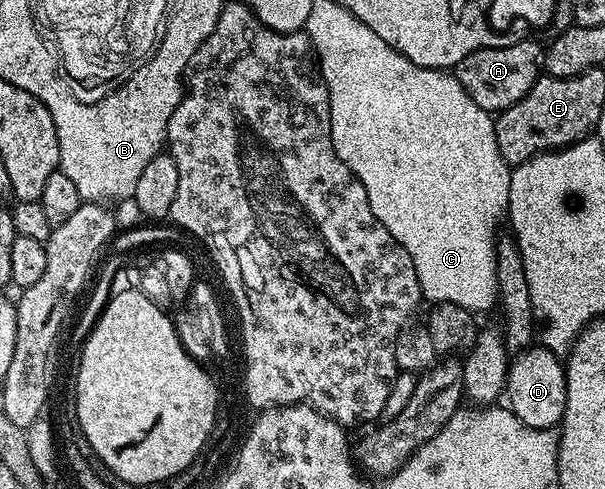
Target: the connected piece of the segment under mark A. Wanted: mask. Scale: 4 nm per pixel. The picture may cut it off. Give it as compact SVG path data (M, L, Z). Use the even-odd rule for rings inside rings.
M522 39L511 41L507 47L485 47L476 49L464 57L456 68L456 74L460 85L480 105L480 109L491 113L497 113L516 105L532 89L532 85L538 80L544 71L544 47L534 39Z

